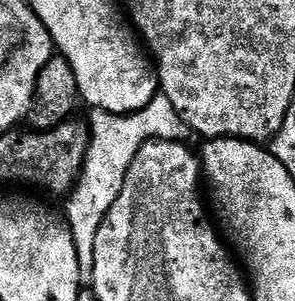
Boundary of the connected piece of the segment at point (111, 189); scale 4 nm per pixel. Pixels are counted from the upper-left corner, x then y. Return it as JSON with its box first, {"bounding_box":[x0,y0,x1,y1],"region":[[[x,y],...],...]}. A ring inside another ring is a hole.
{"bounding_box":[63,94,186,276],"region":[[[158,94],[142,111],[132,111],[130,115],[113,115],[110,111],[96,109],[88,112],[87,128],[89,145],[85,148],[85,163],[81,166],[81,174],[68,192],[69,204],[63,210],[64,218],[71,229],[71,237],[75,243],[75,253],[79,257],[82,276],[93,274],[93,254],[95,253],[95,237],[111,209],[115,205],[115,197],[123,187],[127,169],[135,159],[135,153],[144,143],[153,139],[171,139],[174,141],[186,134],[185,123],[179,117],[175,105],[167,101],[167,97]]]}

